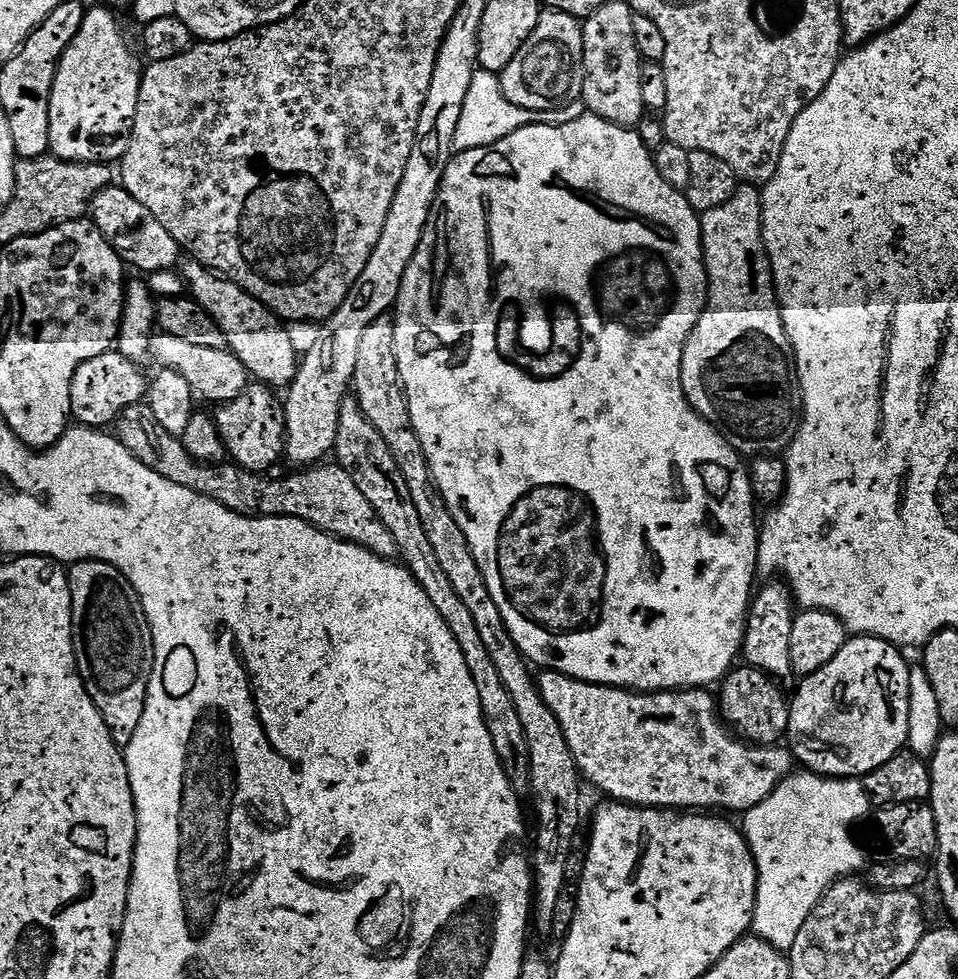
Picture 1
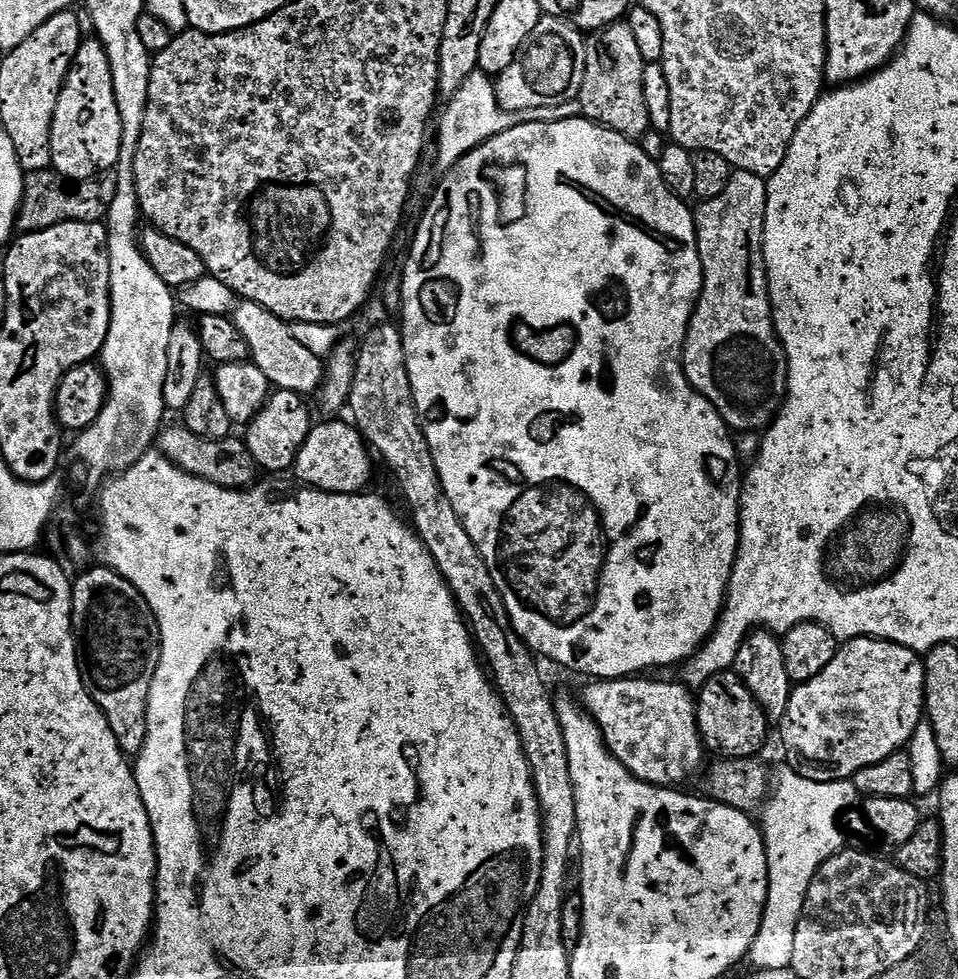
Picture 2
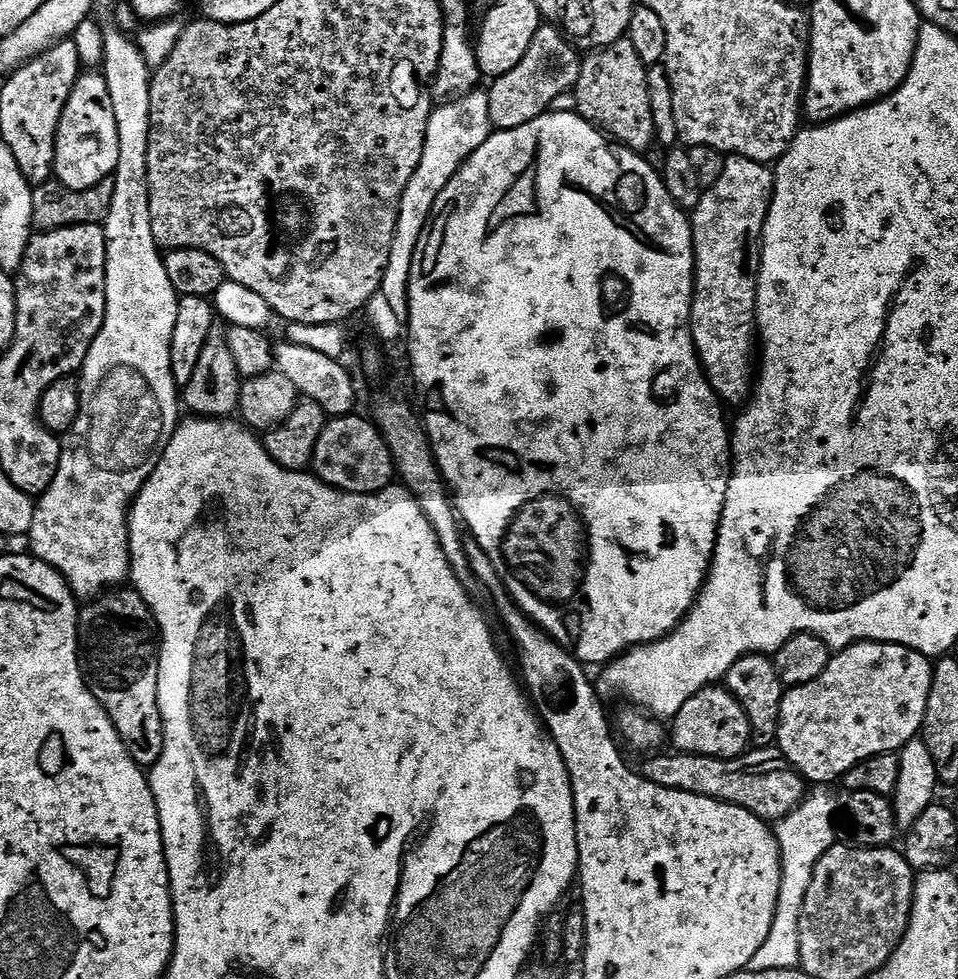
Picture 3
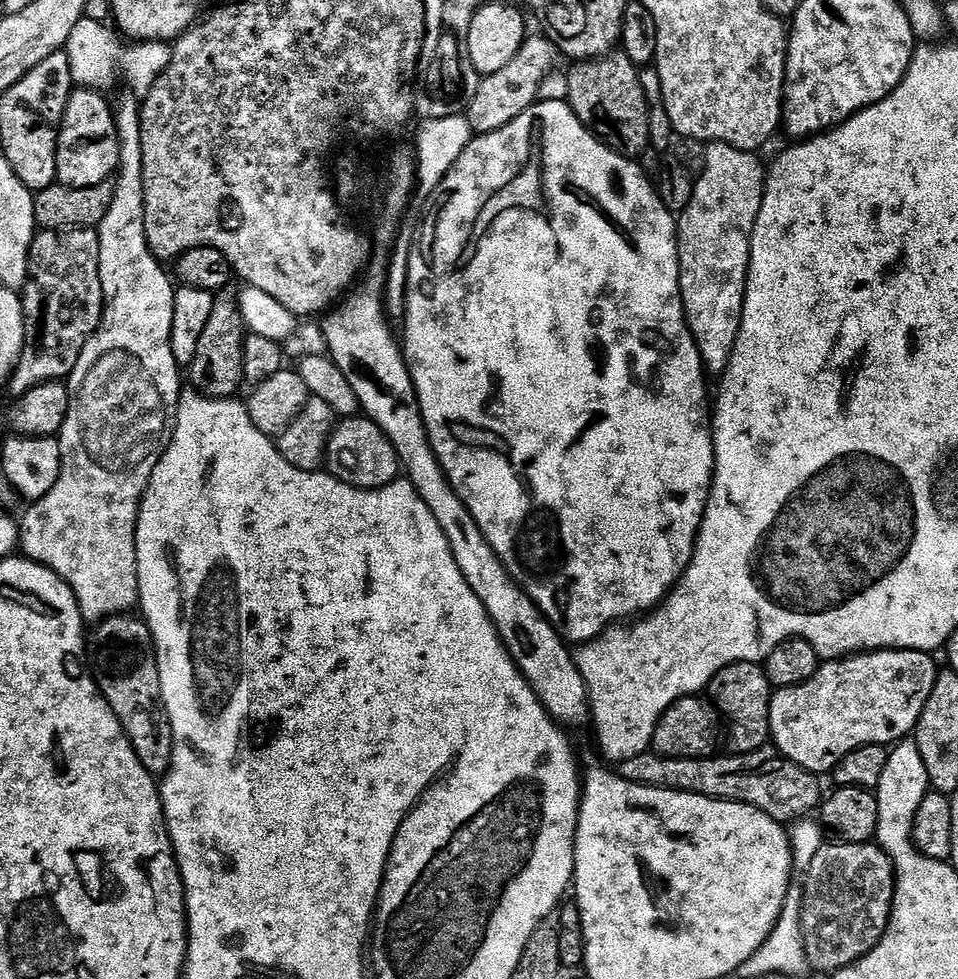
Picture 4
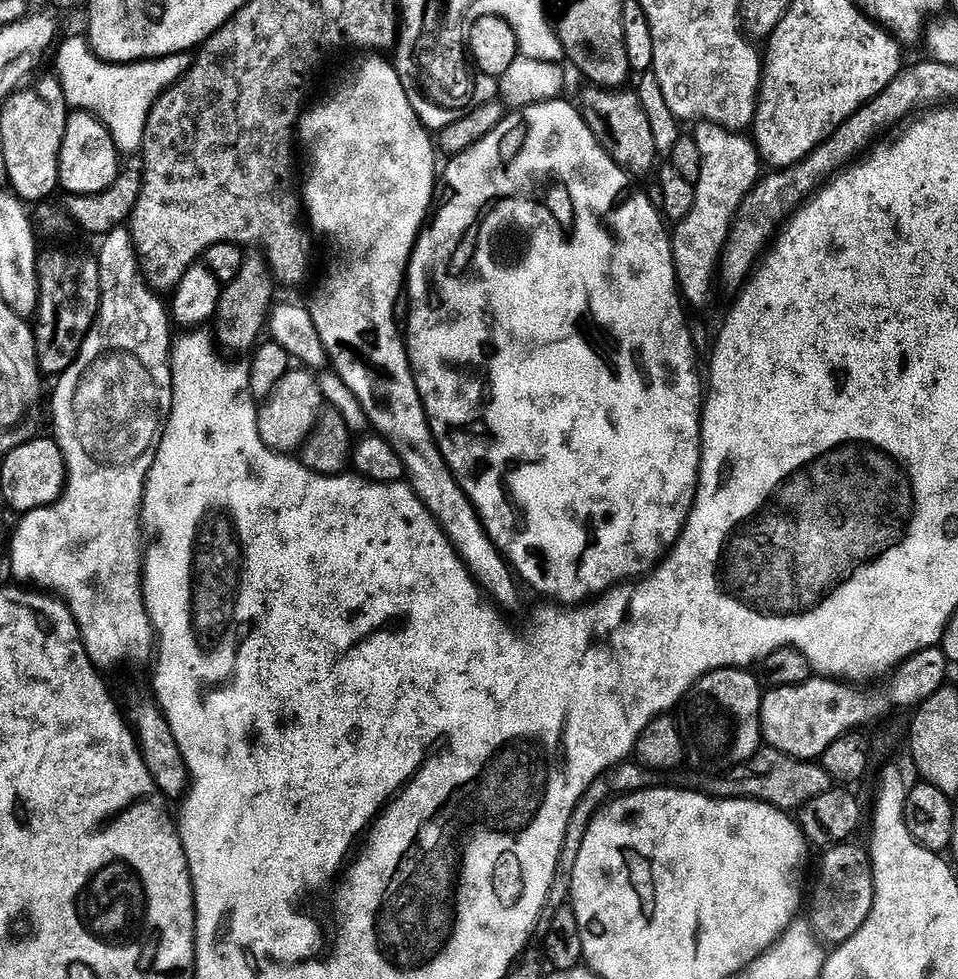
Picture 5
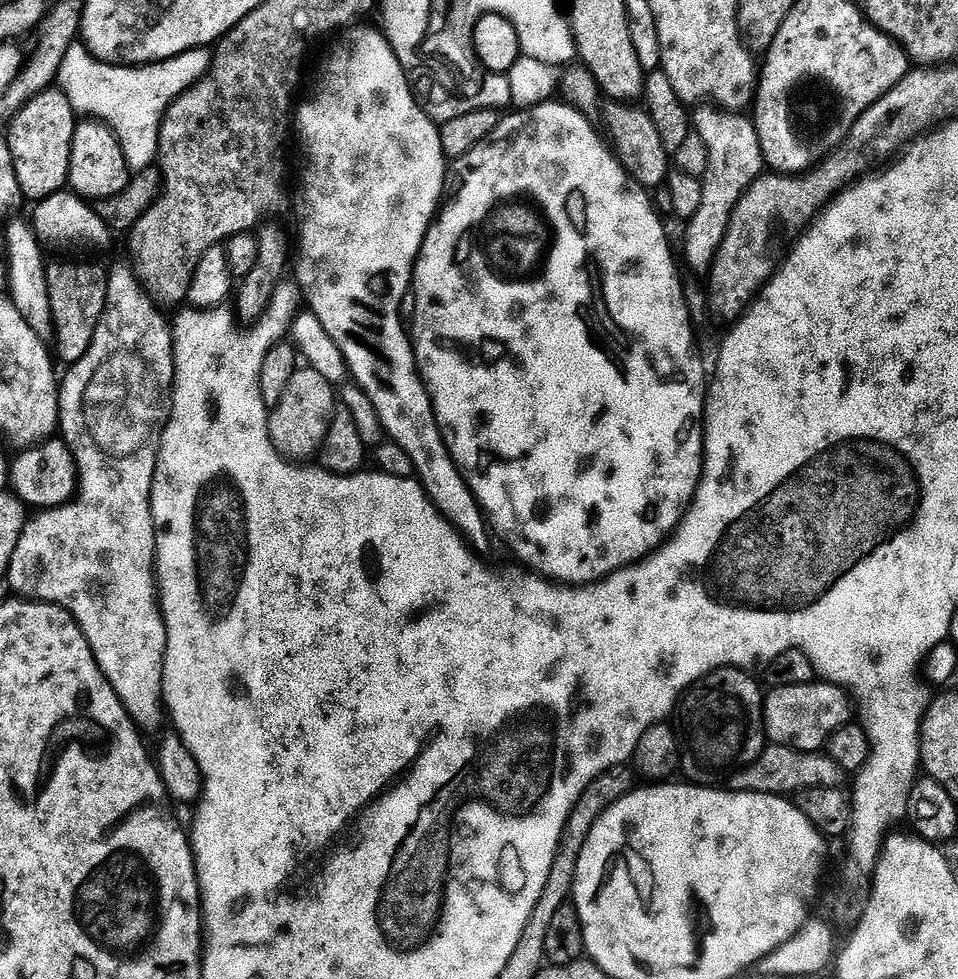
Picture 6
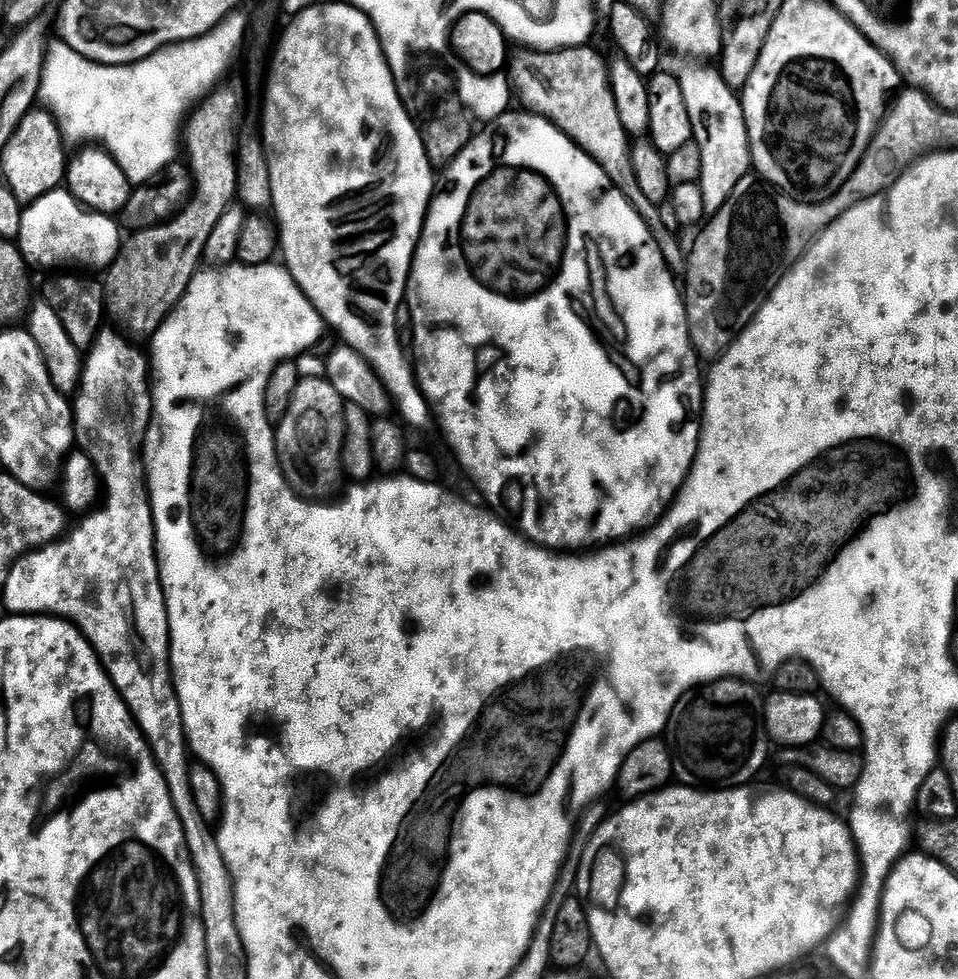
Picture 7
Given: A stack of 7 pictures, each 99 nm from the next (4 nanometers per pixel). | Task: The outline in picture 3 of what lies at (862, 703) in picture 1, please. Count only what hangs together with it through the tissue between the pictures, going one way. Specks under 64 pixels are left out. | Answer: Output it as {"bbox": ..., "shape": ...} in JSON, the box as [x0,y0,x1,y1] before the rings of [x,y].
{"bbox":[776,642,934,786],"shape":[[[861,642],[839,649],[818,678],[785,691],[780,707],[780,724],[776,728],[778,749],[805,781],[812,783],[813,780],[816,786],[828,786],[831,780],[839,781],[849,770],[866,760],[899,753],[921,735],[933,671],[934,664],[929,657],[901,644]]]}

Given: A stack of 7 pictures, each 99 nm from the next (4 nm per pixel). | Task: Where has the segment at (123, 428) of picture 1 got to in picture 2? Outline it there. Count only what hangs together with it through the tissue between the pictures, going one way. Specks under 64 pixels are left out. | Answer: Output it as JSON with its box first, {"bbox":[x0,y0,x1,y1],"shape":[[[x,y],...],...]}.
{"bbox":[158,423,258,490],"shape":[[[183,423],[171,424],[161,428],[158,448],[179,468],[233,490],[243,490],[255,481],[252,479],[255,478],[256,472],[258,473],[258,465],[243,439],[207,440],[184,427]]]}

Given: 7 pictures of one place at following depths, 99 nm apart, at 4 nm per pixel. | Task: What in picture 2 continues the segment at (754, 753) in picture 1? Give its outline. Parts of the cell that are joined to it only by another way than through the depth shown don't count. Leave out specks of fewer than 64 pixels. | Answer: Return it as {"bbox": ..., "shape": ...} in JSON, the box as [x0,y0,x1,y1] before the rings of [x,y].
{"bbox":[583,678,706,788],"shape":[[[648,678],[596,680],[589,683],[592,685],[584,692],[583,707],[600,728],[604,735],[604,744],[612,751],[613,758],[622,762],[622,766],[626,766],[632,776],[647,784],[655,784],[658,788],[683,785],[680,783],[687,776],[701,771],[705,763],[704,756],[706,757],[706,749],[700,741],[700,731],[696,725],[696,702],[693,693],[688,693],[680,684],[644,679]]]}

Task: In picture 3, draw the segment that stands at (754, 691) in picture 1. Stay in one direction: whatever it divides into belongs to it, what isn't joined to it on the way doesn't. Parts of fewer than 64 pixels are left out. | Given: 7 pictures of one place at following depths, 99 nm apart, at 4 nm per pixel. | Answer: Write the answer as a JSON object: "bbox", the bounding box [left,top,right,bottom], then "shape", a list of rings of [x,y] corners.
{"bbox":[670,686,753,760],"shape":[[[724,686],[698,688],[677,707],[671,717],[670,744],[676,752],[689,752],[691,756],[740,760],[743,752],[753,747],[750,718],[742,702],[738,702],[738,698],[734,698],[734,694]]]}

